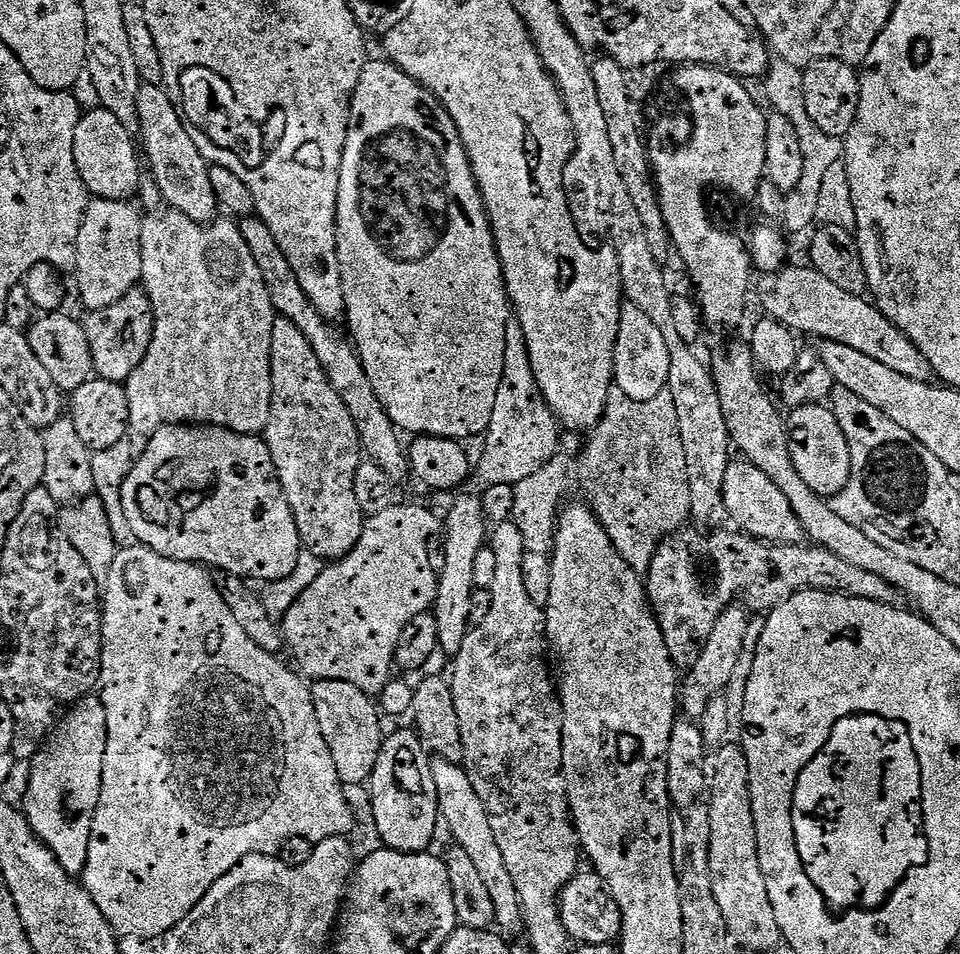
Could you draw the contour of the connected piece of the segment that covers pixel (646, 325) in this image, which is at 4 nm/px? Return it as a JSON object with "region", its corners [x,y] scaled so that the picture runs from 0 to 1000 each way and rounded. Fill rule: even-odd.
{"region":[[[651,318],[642,339],[642,362],[638,367],[638,393],[642,406],[656,418],[673,421],[695,408],[697,392],[698,367],[694,367],[690,346],[685,346],[685,342],[681,342],[663,319]]]}

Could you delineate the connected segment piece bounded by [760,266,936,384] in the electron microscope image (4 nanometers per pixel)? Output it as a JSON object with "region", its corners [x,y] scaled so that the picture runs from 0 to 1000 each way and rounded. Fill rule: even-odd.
{"region":[[[845,279],[839,281],[814,280],[805,284],[792,298],[792,319],[797,323],[799,330],[810,339],[824,344],[826,349],[844,348],[854,352],[857,357],[869,356],[881,363],[890,363],[890,367],[898,367],[902,375],[910,375],[910,379],[919,379],[919,384],[927,384],[927,388],[935,388],[935,392],[944,392],[944,396],[952,396],[956,400],[972,401],[975,398],[969,379],[923,333],[907,313],[900,310],[891,310],[877,300],[869,300],[865,291],[851,285]]]}

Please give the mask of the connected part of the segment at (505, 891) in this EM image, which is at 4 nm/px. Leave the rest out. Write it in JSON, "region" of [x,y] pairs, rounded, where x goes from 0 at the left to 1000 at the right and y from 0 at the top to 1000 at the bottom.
{"region":[[[453,794],[449,799],[449,813],[452,818],[453,836],[456,841],[457,858],[463,862],[473,878],[472,884],[484,891],[489,900],[501,918],[506,935],[516,954],[516,970],[523,973],[522,976],[542,977],[545,974],[545,956],[539,945],[538,935],[531,921],[530,912],[523,900],[523,893],[511,873],[509,855],[505,851],[502,839],[494,829],[488,810],[474,798]]]}

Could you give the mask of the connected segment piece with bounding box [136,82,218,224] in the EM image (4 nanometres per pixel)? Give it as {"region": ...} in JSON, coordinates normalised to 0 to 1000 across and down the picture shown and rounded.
{"region":[[[147,87],[142,97],[142,126],[149,129],[149,137],[144,143],[153,175],[154,172],[158,175],[158,184],[178,219],[202,229],[202,233],[216,235],[227,222],[225,204],[219,195],[219,173],[206,153],[202,153],[198,140],[194,140],[192,128],[183,118],[174,95],[166,87],[163,88]]]}

